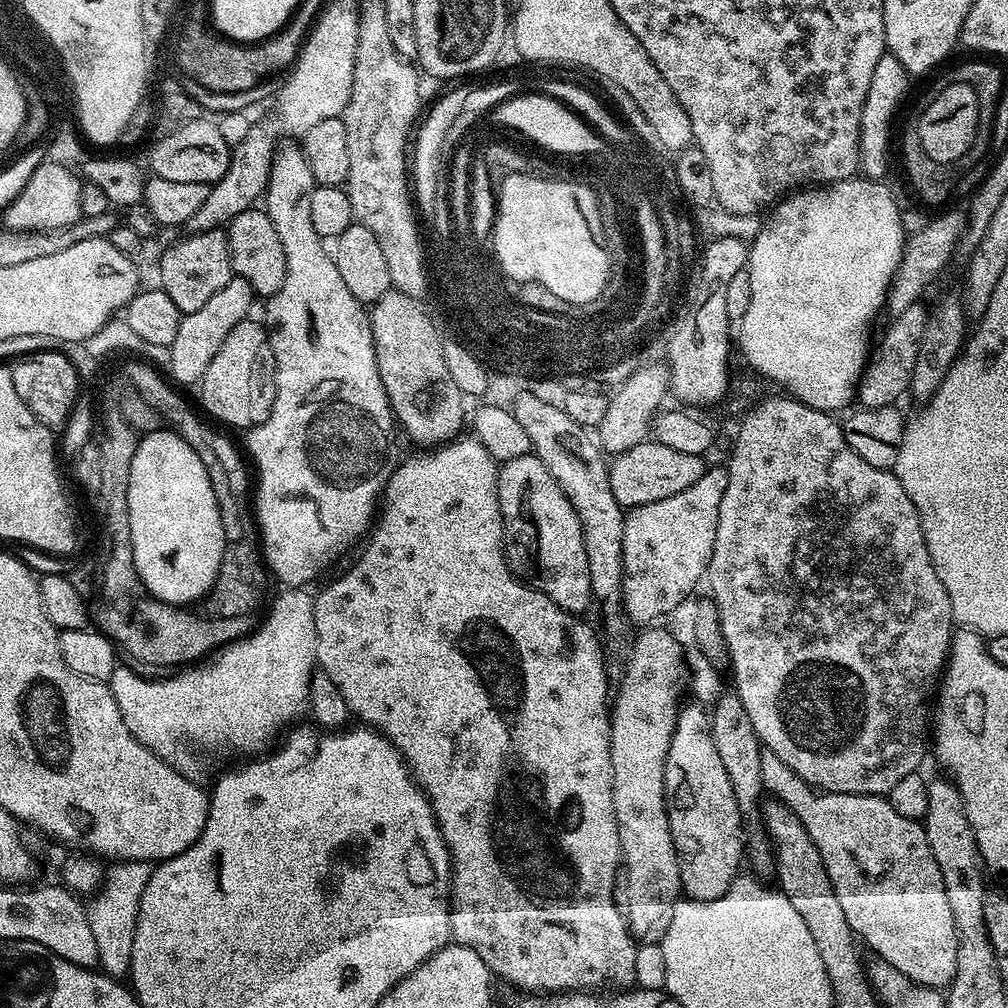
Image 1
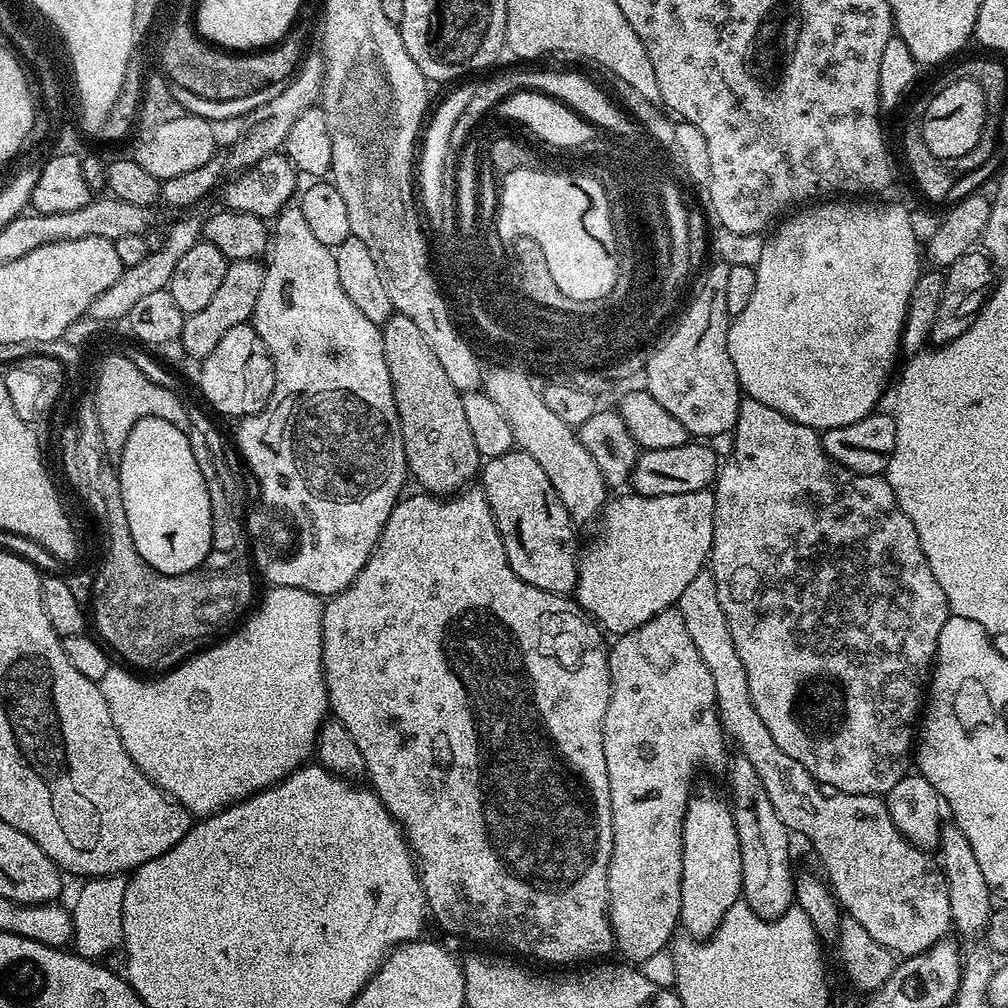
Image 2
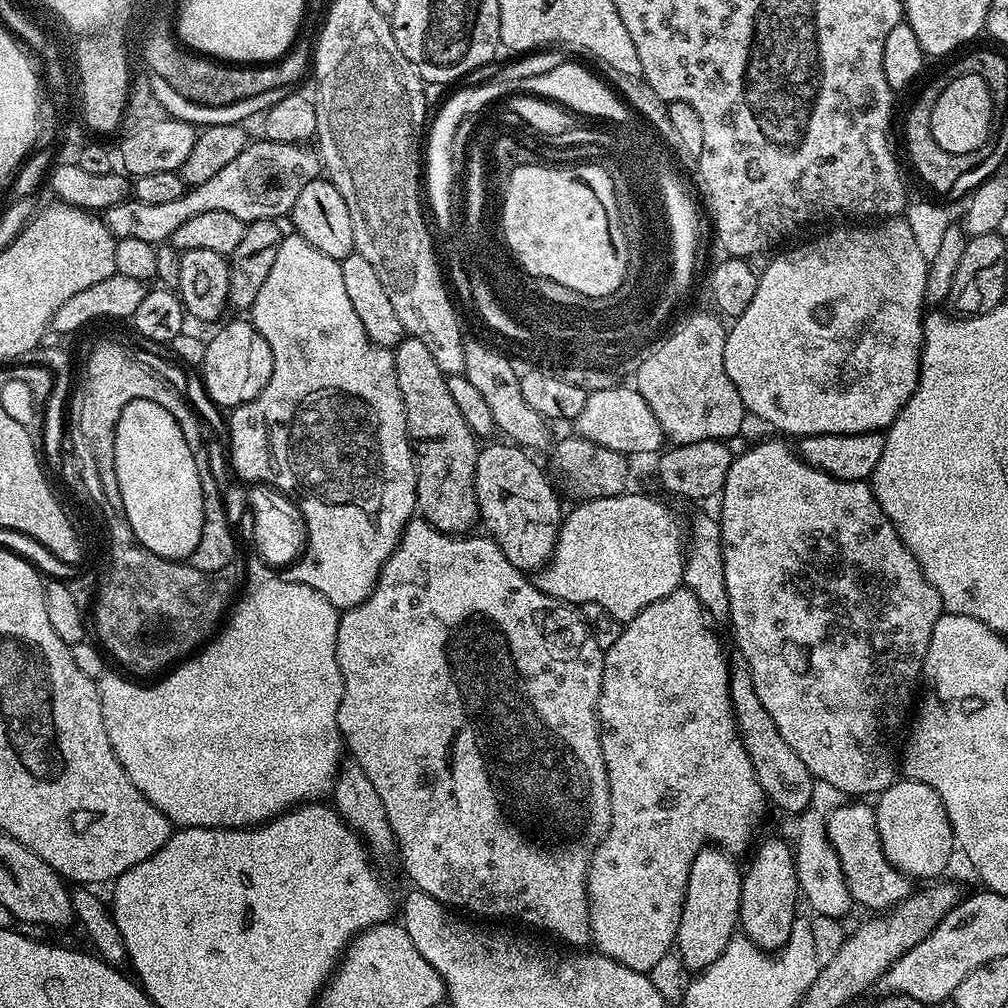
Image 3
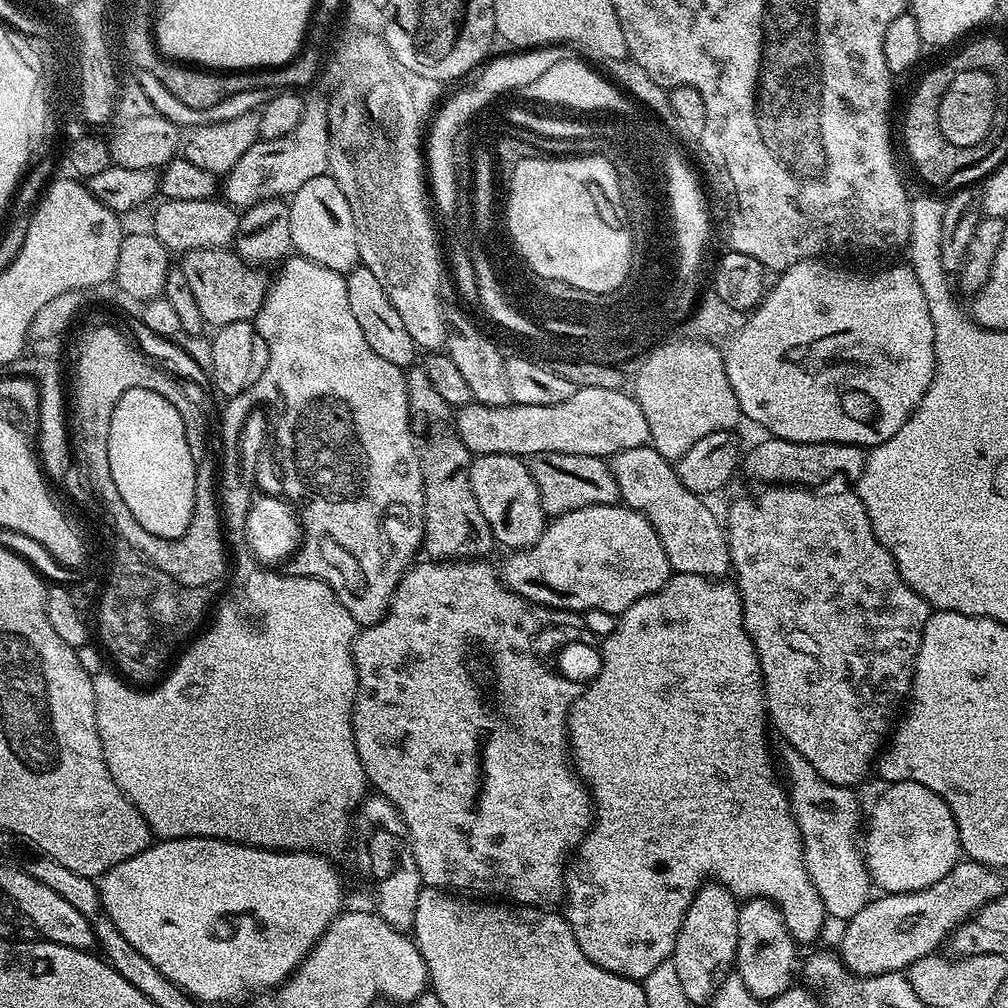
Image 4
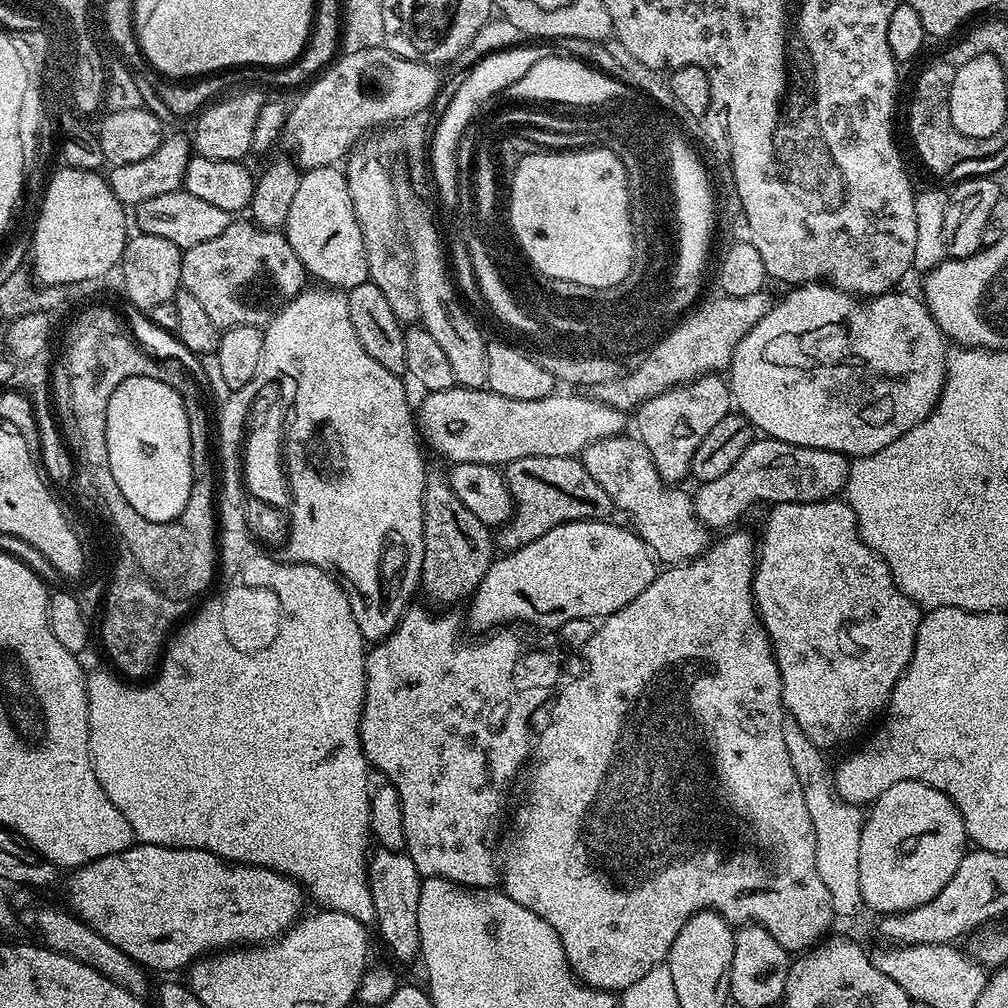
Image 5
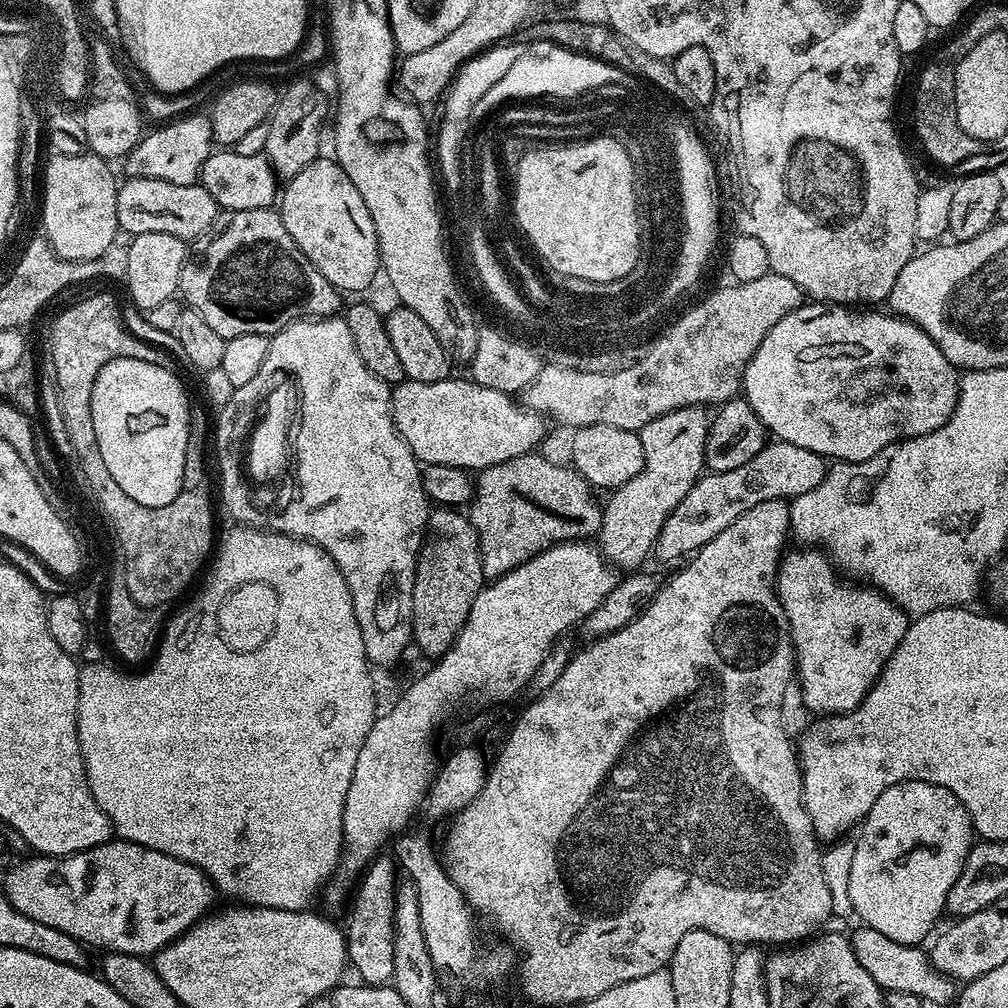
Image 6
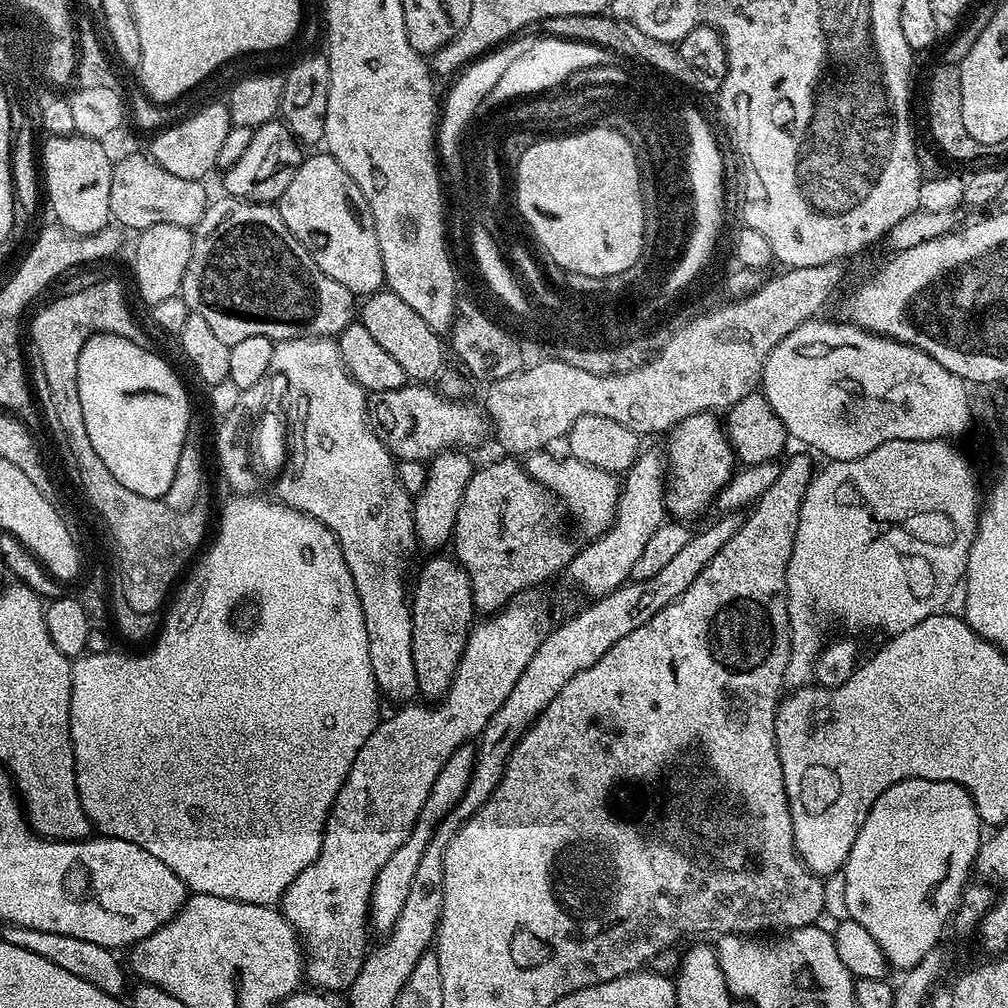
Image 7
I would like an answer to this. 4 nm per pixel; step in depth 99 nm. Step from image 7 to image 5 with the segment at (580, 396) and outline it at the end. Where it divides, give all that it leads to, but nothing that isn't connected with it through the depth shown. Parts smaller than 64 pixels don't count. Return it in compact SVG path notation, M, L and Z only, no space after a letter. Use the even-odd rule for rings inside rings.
M767 291L748 294L746 298L721 295L720 300L712 300L709 304L702 305L697 312L689 311L683 319L674 324L668 340L664 341L656 352L650 353L642 366L628 376L597 385L594 388L595 399L628 414L666 390L680 384L689 384L700 376L723 373L732 367L738 342L742 342L744 335L768 312L768 295Z

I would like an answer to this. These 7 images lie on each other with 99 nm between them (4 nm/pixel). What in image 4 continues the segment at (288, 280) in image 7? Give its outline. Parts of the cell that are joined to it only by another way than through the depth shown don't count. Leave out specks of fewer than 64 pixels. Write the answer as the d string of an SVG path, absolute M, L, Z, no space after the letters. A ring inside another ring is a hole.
M231 247L199 248L183 253L182 260L186 282L198 301L198 310L202 310L205 325L219 326L252 320L260 313L260 307L270 291L269 277L267 280L259 267L245 261L237 251Z

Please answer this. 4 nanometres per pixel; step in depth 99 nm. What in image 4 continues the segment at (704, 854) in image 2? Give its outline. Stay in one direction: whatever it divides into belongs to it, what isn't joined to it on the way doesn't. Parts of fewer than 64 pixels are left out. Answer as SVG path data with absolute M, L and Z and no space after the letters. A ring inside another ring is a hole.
M715 882L699 888L686 910L670 959L674 962L674 971L678 973L686 998L694 1006L707 1005L720 988L720 983L733 971L738 946L739 913L737 897Z

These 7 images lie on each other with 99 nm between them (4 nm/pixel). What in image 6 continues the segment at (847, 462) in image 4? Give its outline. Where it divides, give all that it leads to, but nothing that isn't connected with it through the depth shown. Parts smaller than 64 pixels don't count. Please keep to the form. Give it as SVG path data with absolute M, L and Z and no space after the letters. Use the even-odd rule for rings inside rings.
M776 440L765 443L764 448L758 450L758 454L754 454L754 458L750 458L750 462L736 467L735 470L708 472L701 475L696 484L690 486L690 494L686 494L686 498L682 498L682 502L678 502L678 506L666 518L660 536L656 539L655 559L681 559L680 561L683 561L685 558L691 557L702 546L706 546L706 542L718 538L718 534L722 534L722 530L726 530L726 526L730 526L730 522L734 522L734 518L742 518L742 514L746 514L746 510L758 506L758 502L788 500L806 494L806 490L814 490L814 486L818 486L818 482L822 482L825 471L825 457L806 450L802 446L794 446L785 440Z

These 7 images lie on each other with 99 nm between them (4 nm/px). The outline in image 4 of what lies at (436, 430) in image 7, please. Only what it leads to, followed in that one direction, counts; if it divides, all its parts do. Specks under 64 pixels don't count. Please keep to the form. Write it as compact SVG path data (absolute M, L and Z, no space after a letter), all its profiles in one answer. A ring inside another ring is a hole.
M577 387L576 393L569 400L554 406L526 406L511 403L499 408L473 402L459 409L454 419L462 442L469 452L476 456L510 454L521 458L531 458L543 452L561 452L562 454L586 454L611 458L622 450L643 448L650 440L646 414L642 414L642 406L638 406L635 395L628 393L627 396L625 392L619 388Z

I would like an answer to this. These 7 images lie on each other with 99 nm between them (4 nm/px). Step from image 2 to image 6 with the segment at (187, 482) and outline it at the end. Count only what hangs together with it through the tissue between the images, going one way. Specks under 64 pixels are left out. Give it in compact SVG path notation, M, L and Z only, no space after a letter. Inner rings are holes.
M113 356L108 359L100 368L100 373L96 375L95 410L97 411L96 429L100 431L99 441L104 447L105 460L110 461L110 467L113 469L113 475L120 480L120 484L126 485L127 492L132 492L137 499L144 500L144 504L150 507L162 507L167 503L173 502L180 492L185 489L184 486L184 463L186 462L186 448L189 436L190 418L188 418L188 396L184 393L184 384L175 376L172 368L163 368L150 362L142 362L138 358L129 356Z

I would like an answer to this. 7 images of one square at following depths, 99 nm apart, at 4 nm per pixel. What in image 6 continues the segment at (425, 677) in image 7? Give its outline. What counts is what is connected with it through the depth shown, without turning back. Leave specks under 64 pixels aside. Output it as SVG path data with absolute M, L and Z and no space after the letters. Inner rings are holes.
M436 506L428 513L428 526L424 543L420 545L420 557L416 560L414 574L414 594L412 595L412 638L415 647L420 647L431 658L443 656L446 650L458 638L462 626L466 622L466 614L470 614L470 606L474 606L474 598L478 598L480 589L484 587L486 577L480 561L480 539L474 530L471 520L463 511L452 506Z

